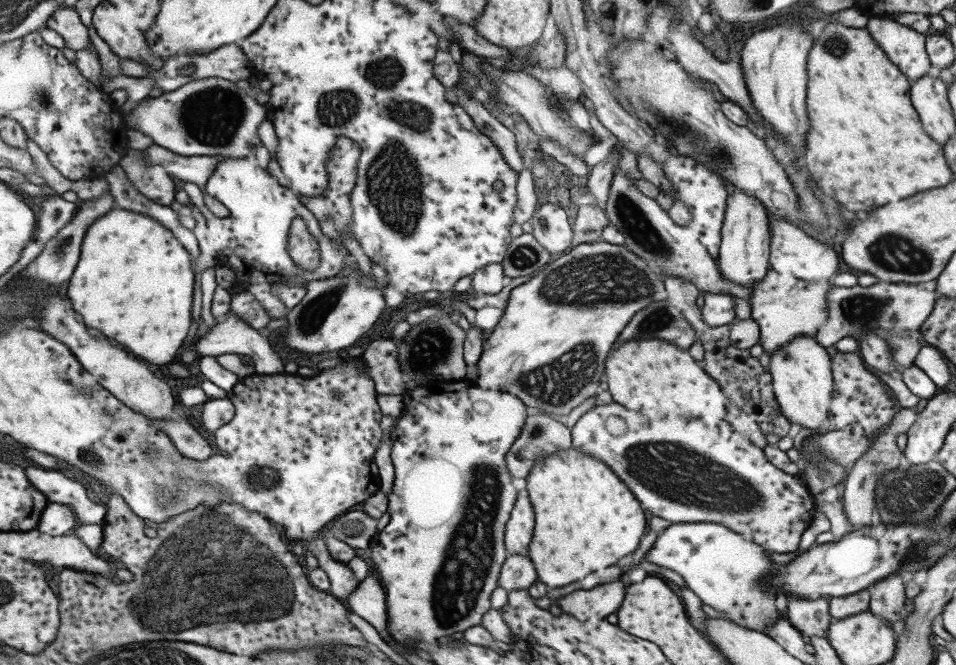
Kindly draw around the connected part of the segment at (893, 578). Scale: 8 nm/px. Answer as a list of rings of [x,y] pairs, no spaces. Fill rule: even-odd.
[[[895,572],[870,587],[872,587],[872,597],[869,611],[896,626],[902,620],[900,614],[906,604],[905,586],[902,584],[900,572]]]

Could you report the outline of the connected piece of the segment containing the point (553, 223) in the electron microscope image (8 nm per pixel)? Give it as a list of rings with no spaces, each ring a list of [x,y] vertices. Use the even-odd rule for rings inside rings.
[[[549,203],[538,205],[530,218],[530,224],[531,234],[551,254],[572,247],[573,226],[570,226],[568,215],[561,207]]]

